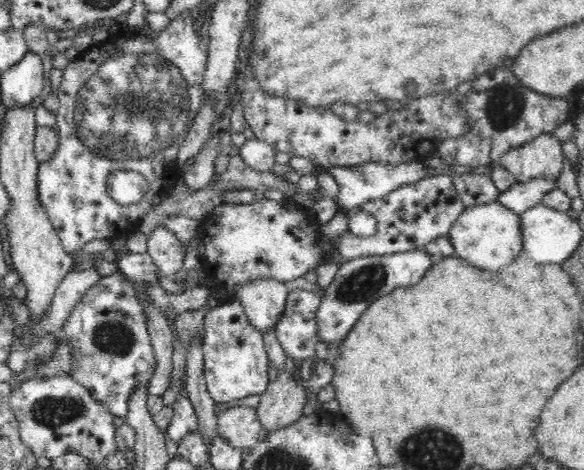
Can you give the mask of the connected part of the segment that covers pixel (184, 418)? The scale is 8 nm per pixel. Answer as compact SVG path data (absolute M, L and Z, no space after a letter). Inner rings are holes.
M183 387L183 390L178 393L177 400L173 405L173 417L165 432L169 439L172 439L175 443L179 443L189 433L193 433L197 429L198 417Z

